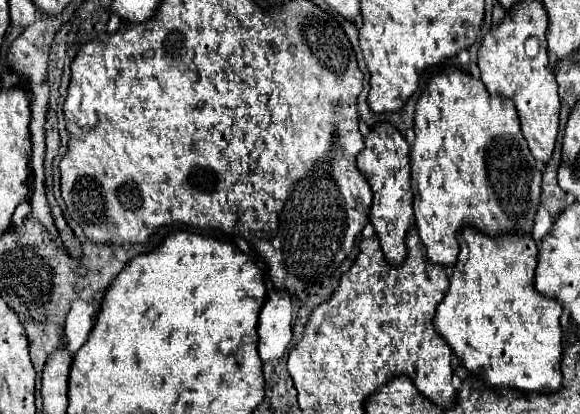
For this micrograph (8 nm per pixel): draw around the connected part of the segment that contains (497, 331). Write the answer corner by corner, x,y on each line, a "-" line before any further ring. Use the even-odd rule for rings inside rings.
463,228
457,236
461,252
451,274
451,286
437,306
437,332
451,346
459,362
469,372
481,372
479,378
489,386
515,388
525,392
551,394
561,388
561,356
563,334
559,326
561,308
555,300
535,292
533,278
537,266
537,246
531,236
499,236
491,238
475,228

